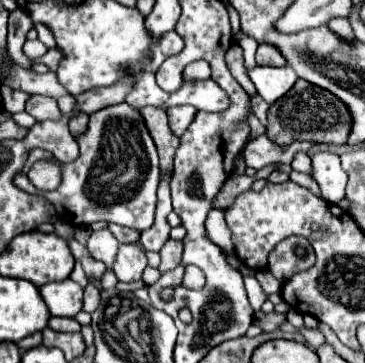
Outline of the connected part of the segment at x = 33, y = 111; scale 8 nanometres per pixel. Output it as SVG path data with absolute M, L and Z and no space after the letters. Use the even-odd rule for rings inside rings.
M30 96L26 102L26 112L40 122L42 120L56 120L62 114L56 106L56 100L48 98L48 96Z

